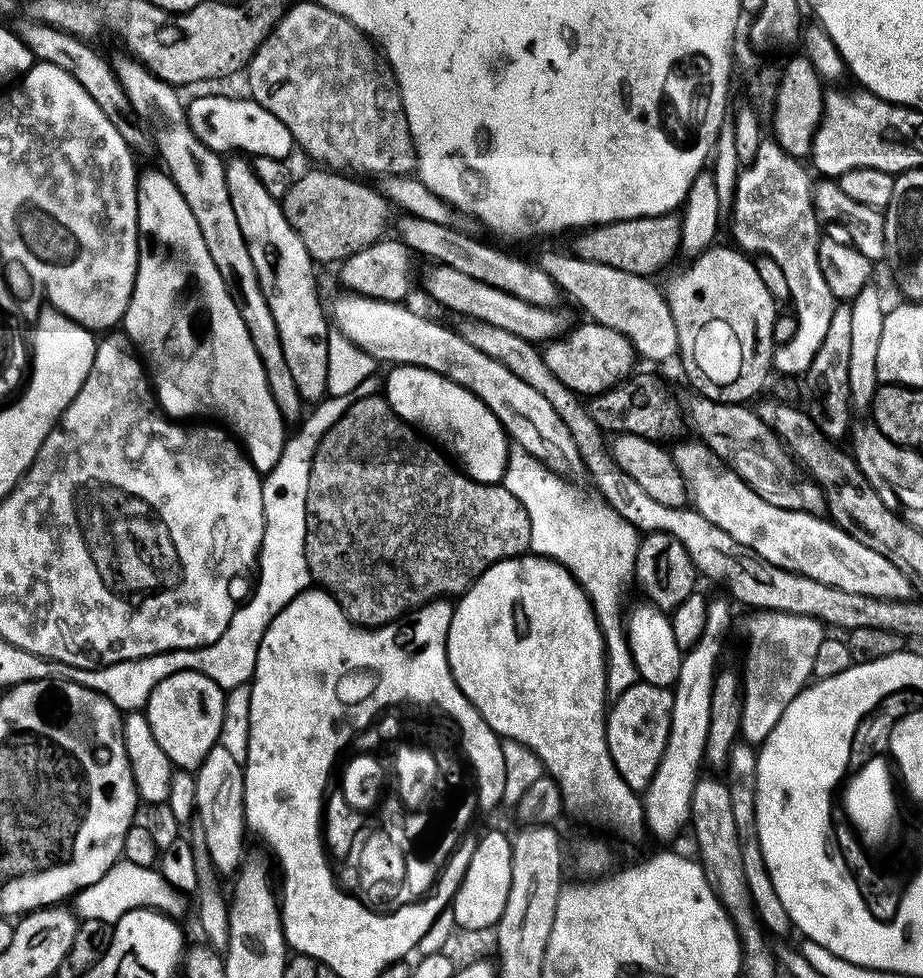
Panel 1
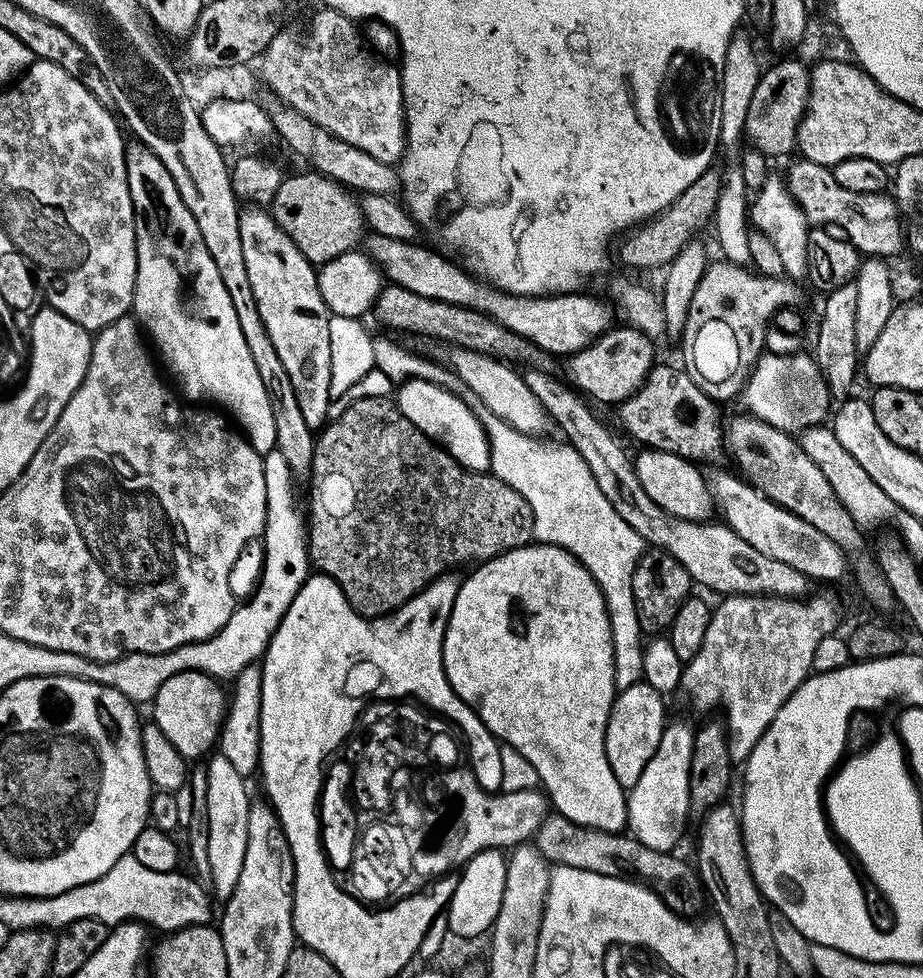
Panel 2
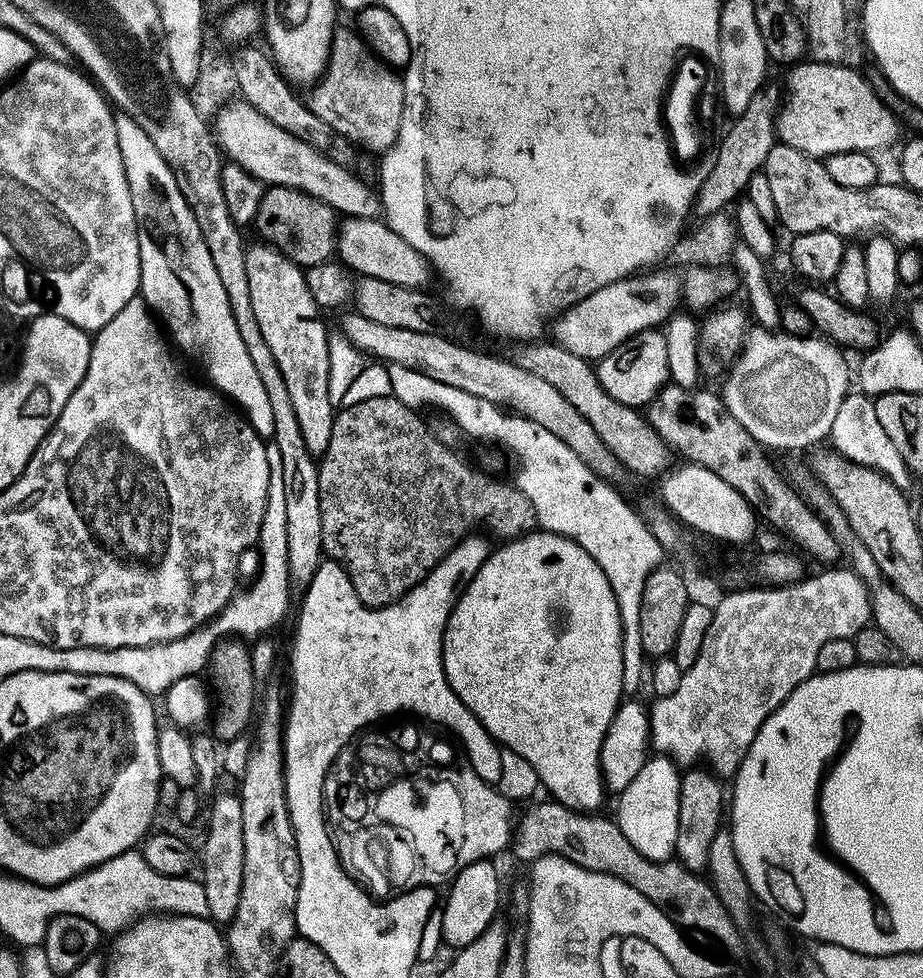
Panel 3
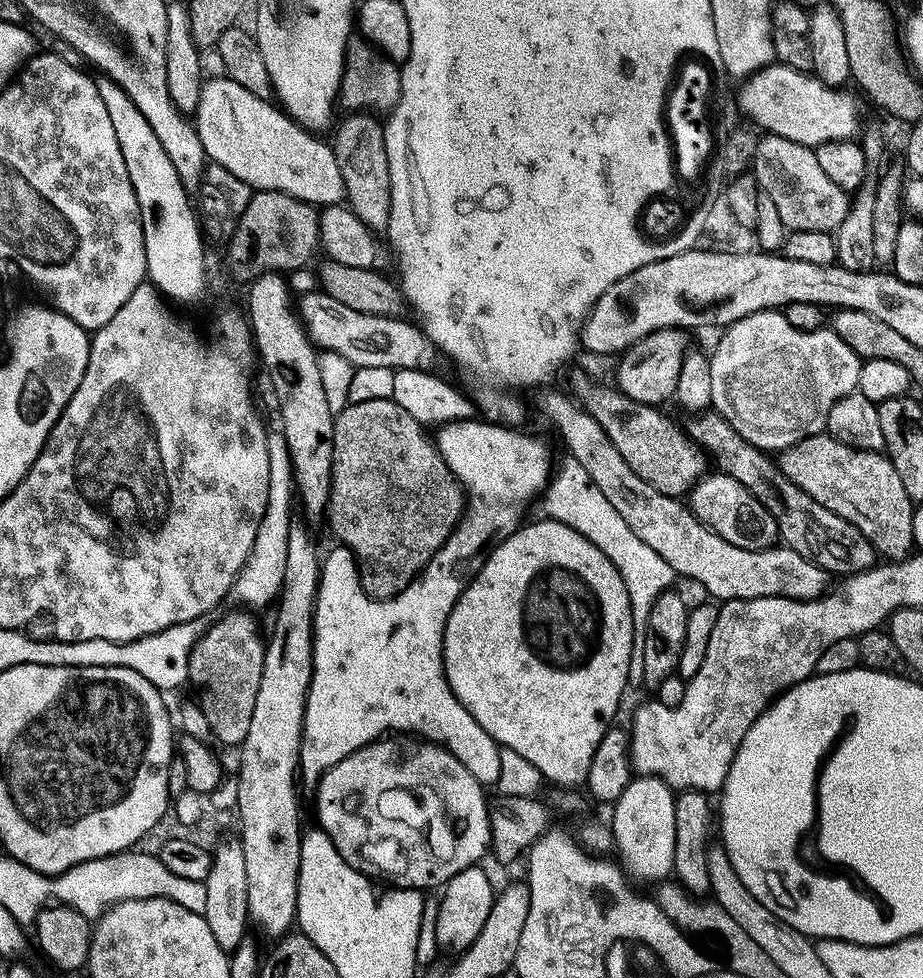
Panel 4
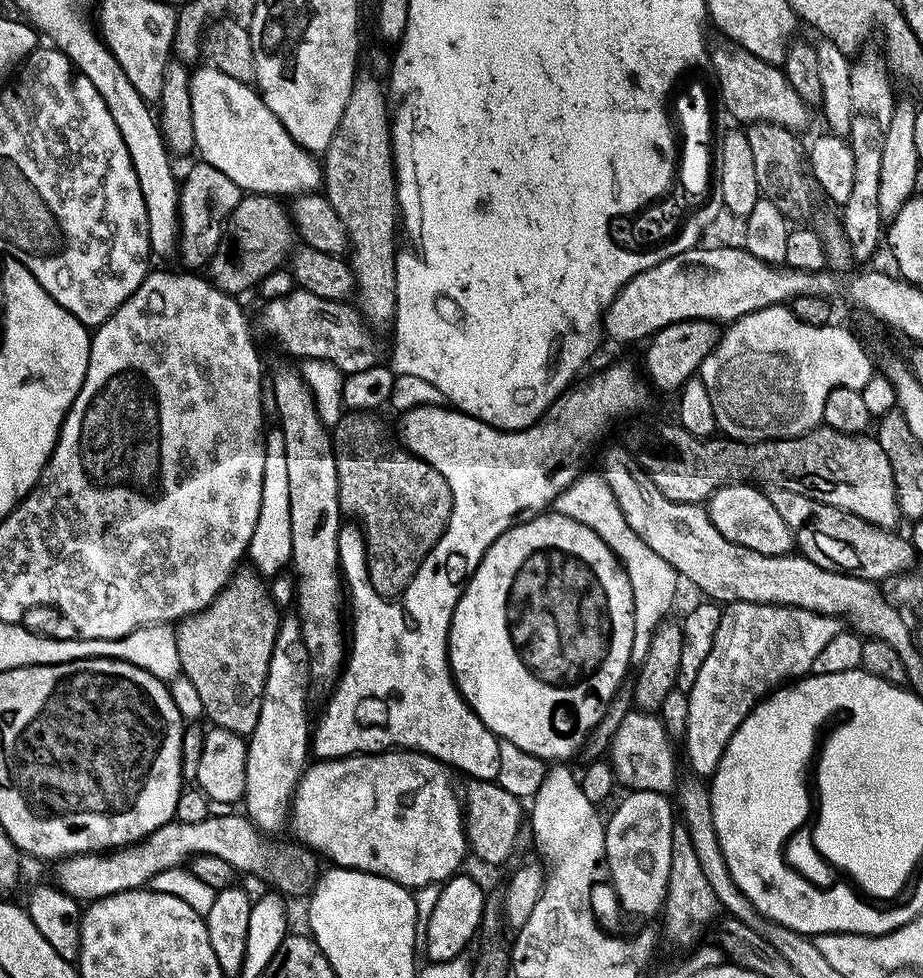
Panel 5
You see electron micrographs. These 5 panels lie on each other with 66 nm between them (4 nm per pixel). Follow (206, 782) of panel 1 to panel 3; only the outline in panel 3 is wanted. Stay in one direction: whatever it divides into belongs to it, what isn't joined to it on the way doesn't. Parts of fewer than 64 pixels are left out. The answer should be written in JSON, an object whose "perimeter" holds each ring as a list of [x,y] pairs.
{"perimeter":[[[217,795],[208,816],[208,833],[204,836],[204,876],[208,916],[217,925],[232,923],[238,910],[238,898],[242,898],[242,866],[244,865],[244,843],[242,842],[242,806],[239,795]]]}

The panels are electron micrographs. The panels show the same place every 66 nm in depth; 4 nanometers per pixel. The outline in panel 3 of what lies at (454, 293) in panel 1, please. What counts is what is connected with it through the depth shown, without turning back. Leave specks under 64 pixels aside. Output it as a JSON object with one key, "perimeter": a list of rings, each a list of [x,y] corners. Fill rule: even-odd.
{"perimeter":[[[344,216],[336,233],[336,252],[339,263],[356,271],[357,277],[382,278],[382,282],[394,282],[394,286],[423,289],[430,276],[428,259],[421,254],[412,241],[407,241],[390,228],[383,219]],[[656,270],[645,271],[648,272],[645,276],[633,274],[623,280],[615,280],[610,286],[602,286],[594,290],[594,294],[583,296],[577,304],[564,309],[554,320],[556,325],[552,332],[556,335],[553,336],[555,343],[570,350],[570,354],[578,354],[578,358],[598,362],[630,337],[663,325],[677,307],[680,280],[672,270],[652,271]]]}

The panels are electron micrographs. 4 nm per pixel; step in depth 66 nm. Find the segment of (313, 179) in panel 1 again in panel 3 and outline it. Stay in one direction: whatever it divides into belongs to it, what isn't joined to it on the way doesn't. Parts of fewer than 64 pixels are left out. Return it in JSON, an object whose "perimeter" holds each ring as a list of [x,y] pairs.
{"perimeter":[[[284,184],[269,187],[258,206],[254,228],[260,231],[261,241],[275,246],[305,270],[331,261],[336,252],[338,213],[301,188],[288,188]]]}

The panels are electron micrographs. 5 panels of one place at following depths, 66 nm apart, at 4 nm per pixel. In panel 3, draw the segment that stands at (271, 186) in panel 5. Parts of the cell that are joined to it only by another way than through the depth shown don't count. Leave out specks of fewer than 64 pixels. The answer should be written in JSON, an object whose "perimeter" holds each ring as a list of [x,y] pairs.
{"perimeter":[[[233,98],[214,116],[214,139],[223,155],[231,163],[248,171],[264,186],[284,184],[301,188],[306,194],[326,202],[338,214],[358,218],[377,219],[381,215],[381,197],[371,192],[347,167],[331,160],[300,137],[276,126],[243,98]]]}

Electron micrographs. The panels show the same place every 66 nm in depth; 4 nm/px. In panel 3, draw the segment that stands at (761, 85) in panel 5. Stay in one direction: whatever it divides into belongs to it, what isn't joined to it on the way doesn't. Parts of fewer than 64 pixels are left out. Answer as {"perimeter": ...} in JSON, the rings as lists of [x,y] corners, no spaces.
{"perimeter":[[[809,59],[795,65],[792,77],[788,80],[786,99],[776,118],[776,134],[779,143],[794,146],[794,150],[802,150],[807,156],[823,158],[842,154],[843,152],[879,153],[879,148],[888,148],[900,136],[901,121],[891,107],[880,101],[872,84],[860,72],[847,68],[847,63],[820,64]]]}

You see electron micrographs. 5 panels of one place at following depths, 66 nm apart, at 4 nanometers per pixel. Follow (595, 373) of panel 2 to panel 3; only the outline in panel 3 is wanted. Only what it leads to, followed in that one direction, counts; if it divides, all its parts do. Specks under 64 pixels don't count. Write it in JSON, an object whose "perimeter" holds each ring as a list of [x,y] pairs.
{"perimeter":[[[648,328],[645,332],[630,337],[614,350],[610,350],[610,354],[603,356],[594,369],[602,390],[606,390],[606,394],[610,394],[614,402],[622,402],[622,406],[637,410],[643,409],[651,404],[656,393],[670,380],[663,331]]]}

